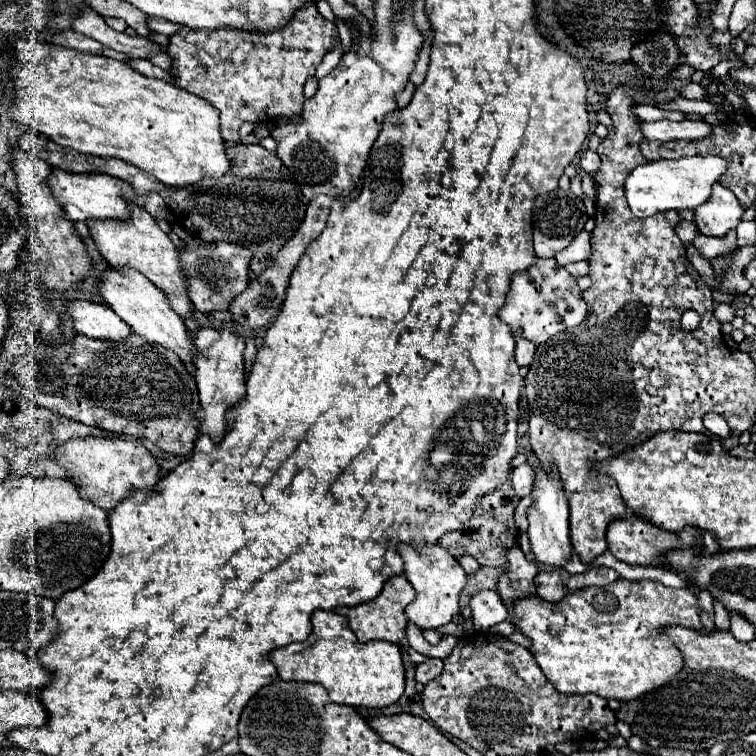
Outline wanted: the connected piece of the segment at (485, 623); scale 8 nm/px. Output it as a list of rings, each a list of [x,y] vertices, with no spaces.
[[[480,591],[470,601],[472,621],[476,629],[488,629],[498,625],[508,617],[508,611],[500,599],[498,591]]]

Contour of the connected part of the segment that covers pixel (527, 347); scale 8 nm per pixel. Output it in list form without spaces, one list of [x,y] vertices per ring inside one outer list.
[[[518,339],[516,341],[516,363],[518,365],[530,365],[530,361],[534,357],[534,351],[536,351],[536,345],[532,341]]]

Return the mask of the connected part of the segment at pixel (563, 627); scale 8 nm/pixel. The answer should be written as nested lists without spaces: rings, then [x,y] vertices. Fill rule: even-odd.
[[[618,579],[606,587],[588,587],[568,593],[560,605],[552,605],[538,595],[520,599],[514,603],[512,623],[532,639],[530,651],[536,663],[560,693],[594,693],[602,699],[616,699],[622,703],[660,689],[680,673],[680,667],[684,667],[678,647],[664,635],[666,627],[682,625],[702,631],[698,597],[690,587],[672,589],[658,581],[636,583],[626,579]]]

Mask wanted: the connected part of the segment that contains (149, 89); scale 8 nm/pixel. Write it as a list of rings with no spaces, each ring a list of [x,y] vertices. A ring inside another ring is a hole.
[[[16,39],[10,41],[10,45],[16,49],[16,63],[12,63],[10,73],[16,85],[16,101],[8,113],[14,121],[44,133],[62,147],[132,163],[176,189],[196,185],[204,177],[222,177],[232,171],[226,143],[220,135],[220,113],[206,99],[200,99],[172,83],[150,79],[128,67],[128,63],[102,55],[88,55],[76,49],[40,43],[36,39]]]

